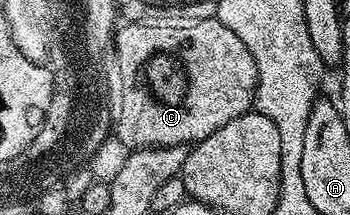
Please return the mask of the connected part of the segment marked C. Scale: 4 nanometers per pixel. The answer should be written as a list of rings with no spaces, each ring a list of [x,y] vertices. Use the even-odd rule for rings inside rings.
[[[208,18],[170,26],[126,23],[114,34],[113,55],[105,66],[107,103],[113,136],[118,136],[127,150],[149,149],[156,145],[189,146],[208,139],[208,135],[220,131],[224,123],[232,123],[232,119],[251,112],[258,86],[252,51],[248,51],[220,20]]]

